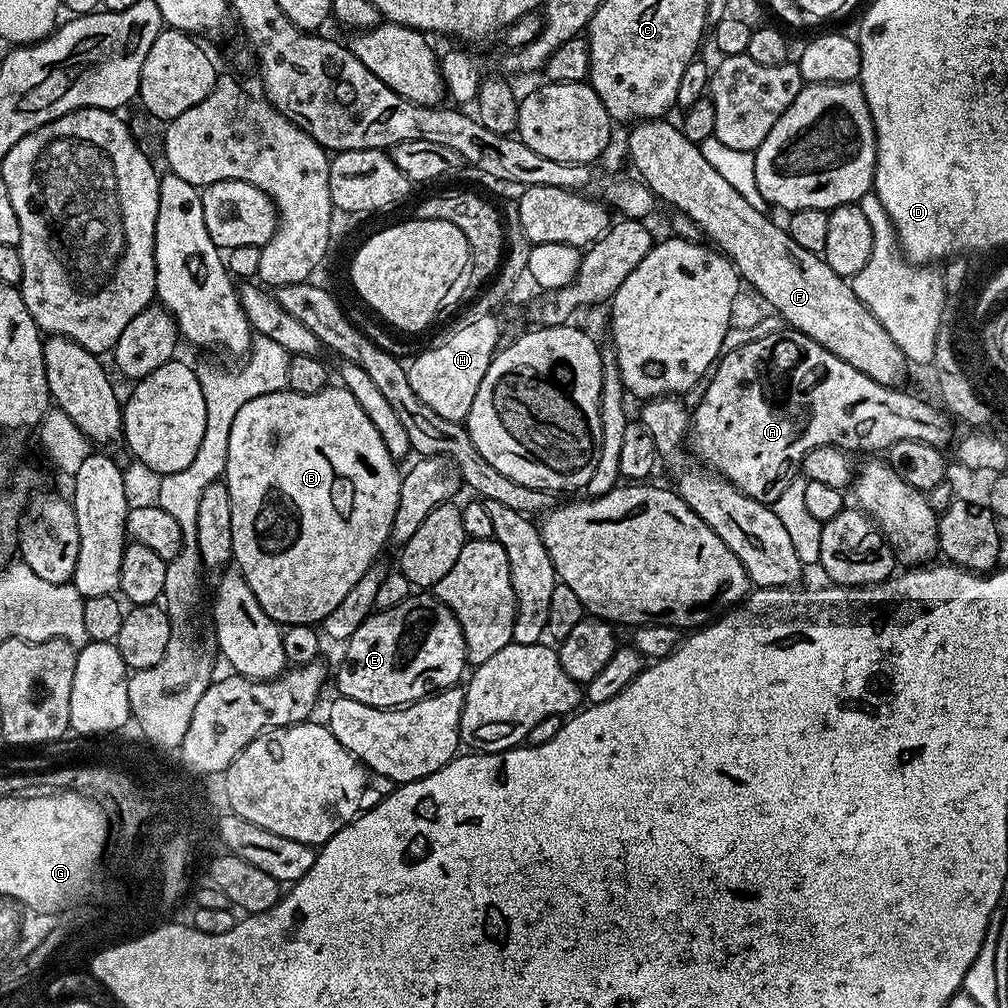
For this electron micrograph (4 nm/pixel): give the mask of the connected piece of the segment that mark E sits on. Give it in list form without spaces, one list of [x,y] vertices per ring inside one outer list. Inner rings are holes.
[[[416,594],[398,602],[398,606],[393,608],[373,611],[372,615],[364,619],[362,626],[354,630],[343,648],[344,661],[341,662],[340,669],[334,672],[335,691],[346,698],[354,698],[354,702],[375,708],[402,708],[405,704],[421,700],[423,696],[431,696],[444,688],[459,685],[465,675],[468,658],[464,631],[458,618],[454,618],[452,611],[434,594]]]

